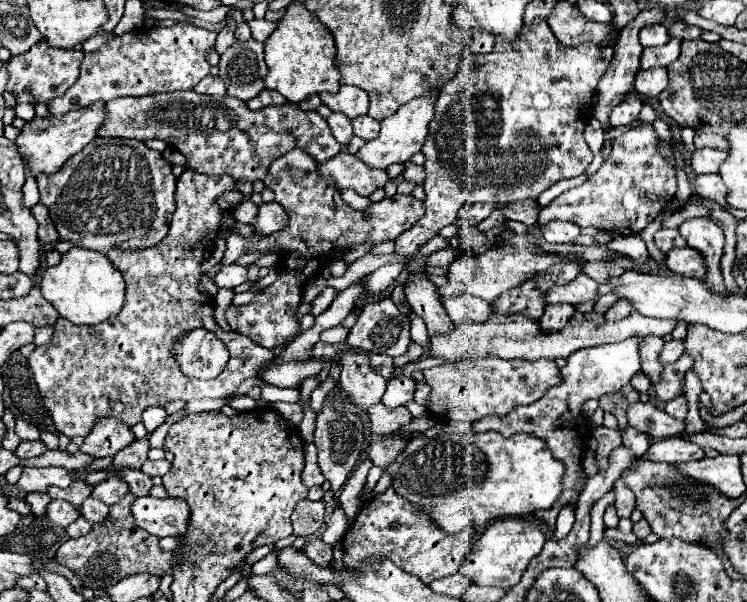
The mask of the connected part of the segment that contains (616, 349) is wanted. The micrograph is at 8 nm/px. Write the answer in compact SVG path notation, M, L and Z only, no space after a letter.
M630 338L624 342L616 342L616 344L602 344L602 346L594 346L594 348L582 348L578 352L574 352L566 360L566 366L560 370L562 384L550 388L550 392L546 392L546 396L542 400L538 400L530 406L514 408L514 412L510 412L508 416L486 416L486 418L474 422L476 432L496 430L506 438L512 434L518 434L518 432L526 432L526 434L544 438L548 448L554 452L554 458L558 458L566 464L564 490L562 490L560 498L556 500L554 508L536 512L536 516L542 518L550 528L554 528L560 508L566 504L574 504L582 490L582 486L578 486L578 470L580 470L580 458L584 454L590 432L588 432L588 422L580 414L580 406L590 398L600 398L602 394L616 392L622 386L630 384L630 378L636 372L640 372L640 340L638 338Z

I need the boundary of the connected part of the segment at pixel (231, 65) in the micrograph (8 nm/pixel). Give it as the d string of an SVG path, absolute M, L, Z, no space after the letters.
M250 38L246 42L242 40L236 40L220 58L220 78L226 82L226 88L228 88L228 94L230 96L236 96L244 102L252 100L254 96L258 96L258 92L264 90L264 76L268 72L268 66L264 62L264 44Z

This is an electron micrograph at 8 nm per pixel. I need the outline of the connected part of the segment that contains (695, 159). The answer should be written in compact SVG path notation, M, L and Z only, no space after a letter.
M702 148L692 154L692 168L696 174L712 174L718 172L720 164L728 158L726 150L718 148Z

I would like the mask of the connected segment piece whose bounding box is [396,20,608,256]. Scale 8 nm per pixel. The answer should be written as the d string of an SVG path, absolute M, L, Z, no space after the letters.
M536 20L532 26L522 26L522 32L518 34L514 44L504 42L504 40L498 38L496 46L490 54L486 54L482 58L464 58L462 64L460 64L460 72L450 82L446 82L446 86L442 88L442 92L436 100L436 112L434 112L434 118L430 122L426 142L422 146L422 154L426 156L426 162L424 162L426 180L422 184L424 192L426 192L426 200L424 200L424 210L426 212L424 212L422 220L418 220L418 224L414 224L414 228L410 228L410 230L402 232L402 236L398 236L396 252L404 254L404 256L412 256L418 250L418 246L422 246L424 242L434 238L440 228L452 224L456 220L456 214L458 214L460 206L464 206L466 202L500 202L502 204L502 202L516 202L516 200L526 200L526 198L536 200L546 188L550 188L558 180L580 176L594 158L582 132L584 132L586 122L588 122L588 106L594 98L596 84L602 78L602 74L606 72L606 68L608 68L608 64L600 60L600 46L598 44L584 42L580 48L564 48L562 44L558 44L558 40L554 40L546 20Z

